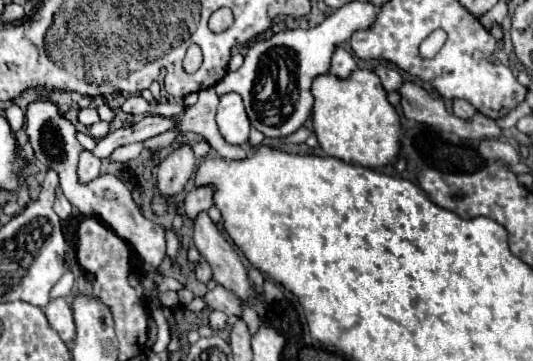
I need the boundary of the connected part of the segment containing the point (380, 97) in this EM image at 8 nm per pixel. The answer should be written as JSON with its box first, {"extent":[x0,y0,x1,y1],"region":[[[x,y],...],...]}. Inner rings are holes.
{"extent":[312,69,400,167],"region":[[[356,69],[346,79],[340,79],[332,73],[318,75],[312,81],[312,97],[314,97],[314,107],[312,107],[314,135],[318,137],[318,143],[326,155],[362,167],[380,167],[396,159],[400,149],[400,117],[394,111],[394,107],[388,103],[386,91],[380,85],[380,79],[374,71]]]}

